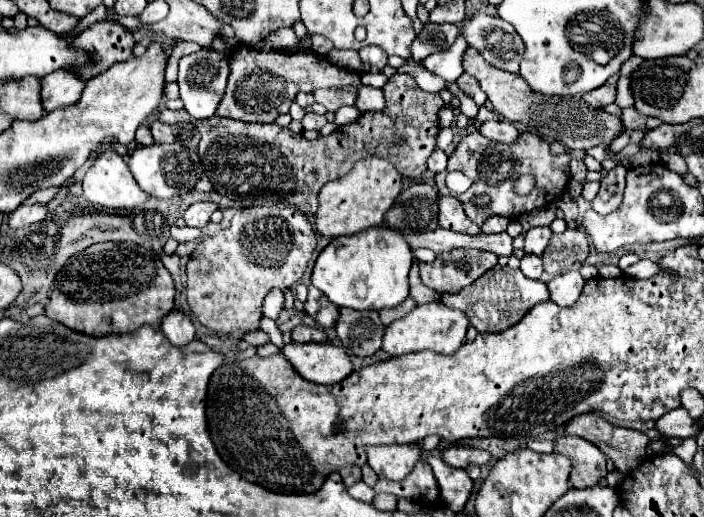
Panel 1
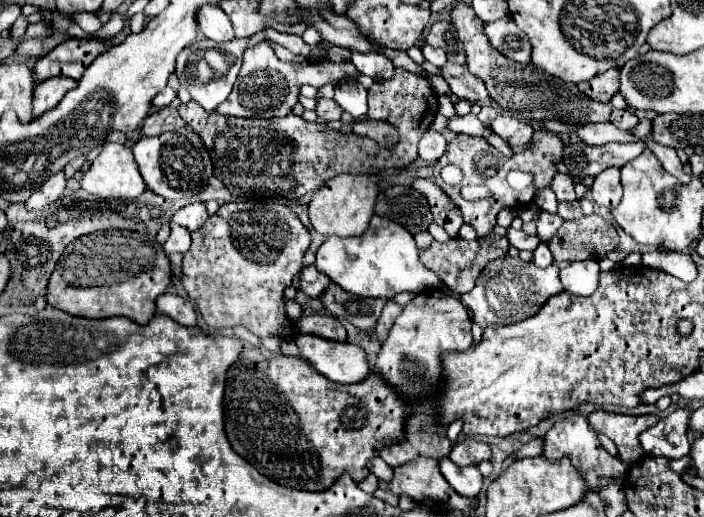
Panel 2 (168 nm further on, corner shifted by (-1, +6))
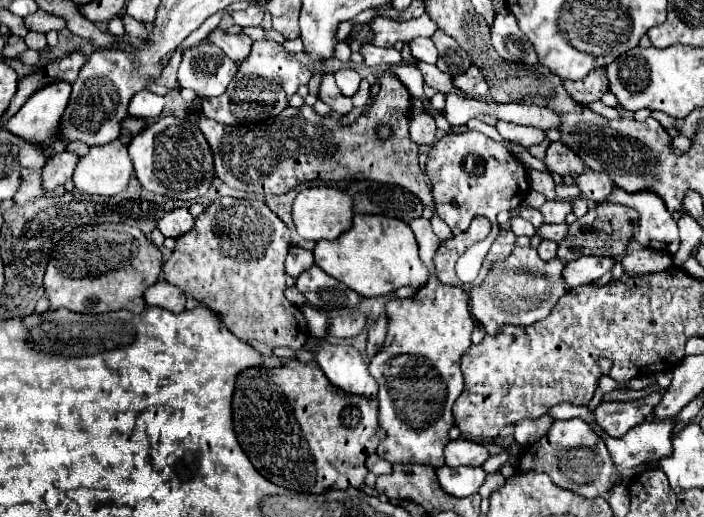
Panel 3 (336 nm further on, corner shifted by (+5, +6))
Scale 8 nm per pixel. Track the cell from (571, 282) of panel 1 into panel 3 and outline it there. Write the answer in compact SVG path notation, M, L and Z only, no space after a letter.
M578 258L566 264L564 268L564 280L568 282L570 288L580 286L580 284L588 284L600 276L604 276L606 272L610 272L616 264L616 258Z

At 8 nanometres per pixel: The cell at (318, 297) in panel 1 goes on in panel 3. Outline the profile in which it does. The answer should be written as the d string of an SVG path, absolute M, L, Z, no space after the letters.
M290 246L290 252L286 256L286 274L296 278L296 274L304 272L312 264L314 264L314 256L310 250L300 246Z

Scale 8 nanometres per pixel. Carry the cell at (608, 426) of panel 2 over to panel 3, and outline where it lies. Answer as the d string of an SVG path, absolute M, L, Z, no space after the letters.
M650 392L642 400L602 402L596 408L596 420L602 426L602 430L606 430L614 438L620 438L630 428L648 420L648 414L652 414L652 406L660 402L660 398L662 398L660 392Z

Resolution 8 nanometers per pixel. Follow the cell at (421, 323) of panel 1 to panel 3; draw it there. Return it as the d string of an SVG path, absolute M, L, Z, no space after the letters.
M420 216L410 222L410 228L418 240L420 258L426 262L426 266L430 270L430 278L412 298L406 298L406 300L396 298L396 300L388 302L388 306L386 306L386 314L390 320L386 342L368 366L370 374L376 378L376 382L380 386L378 420L380 420L380 426L386 430L386 440L380 442L376 452L380 458L384 458L392 464L396 464L396 462L414 464L416 462L416 464L430 466L430 468L440 468L440 466L444 466L444 448L450 442L448 430L454 426L452 406L454 406L456 398L460 396L460 392L464 390L460 358L472 344L470 334L472 334L474 322L472 322L472 314L470 314L470 306L468 306L468 300L470 300L468 292L458 286L444 286L434 274L432 258L440 246L440 240L432 232L430 220Z

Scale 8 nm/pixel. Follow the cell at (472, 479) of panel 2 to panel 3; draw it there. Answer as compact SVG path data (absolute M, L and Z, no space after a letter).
M442 466L436 470L436 480L438 486L456 498L468 498L478 492L478 488L486 480L486 472L482 468L472 468L472 466L460 466L460 468L450 468Z

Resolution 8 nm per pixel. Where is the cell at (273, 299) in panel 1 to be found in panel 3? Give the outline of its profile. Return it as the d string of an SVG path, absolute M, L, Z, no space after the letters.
M304 304L302 306L302 314L308 320L310 326L310 334L314 338L326 338L328 336L328 318L322 312L316 312L312 306Z

